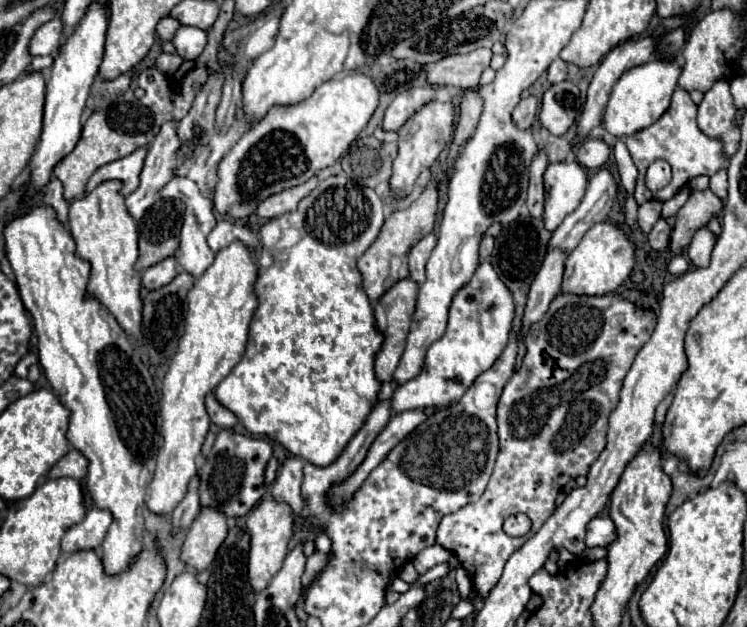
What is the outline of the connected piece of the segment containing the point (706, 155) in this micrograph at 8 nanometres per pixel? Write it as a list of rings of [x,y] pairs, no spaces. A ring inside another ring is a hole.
[[[683,88],[675,90],[671,106],[665,110],[665,114],[655,124],[651,124],[651,126],[647,126],[647,128],[643,128],[643,130],[627,136],[625,144],[627,144],[627,150],[629,150],[631,158],[633,158],[633,164],[639,170],[637,184],[635,184],[635,190],[633,190],[633,198],[635,198],[635,202],[639,206],[645,204],[645,202],[649,202],[649,200],[665,202],[665,200],[673,198],[693,178],[697,178],[697,176],[713,176],[715,172],[725,170],[729,166],[729,156],[725,154],[723,140],[721,138],[705,136],[701,132],[701,128],[697,126],[697,104],[691,100],[689,92],[683,90]],[[655,160],[669,162],[669,166],[673,170],[673,178],[671,178],[671,182],[663,190],[651,192],[645,186],[643,180],[645,180],[647,166],[651,162],[655,162]]]

